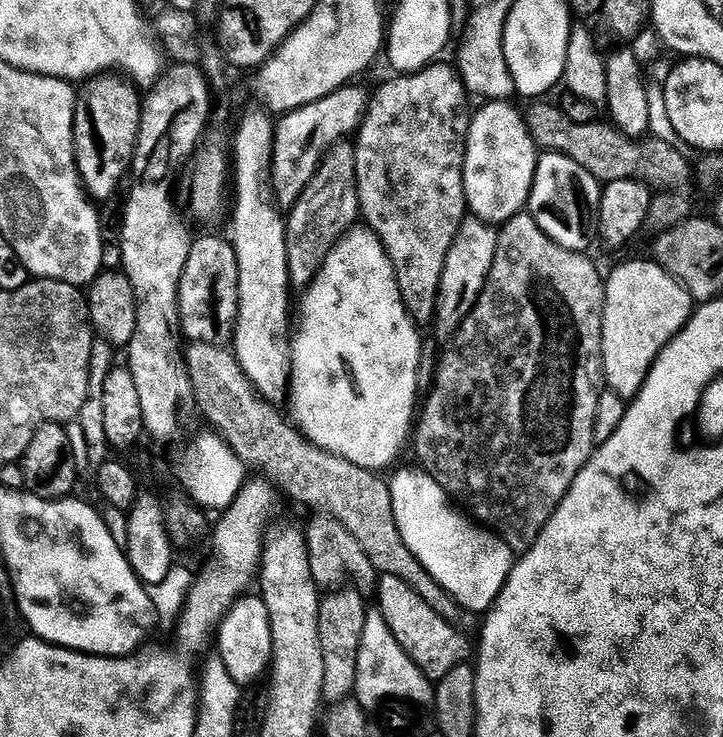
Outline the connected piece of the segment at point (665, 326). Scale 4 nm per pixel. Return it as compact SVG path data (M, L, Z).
M628 260L612 273L604 285L602 354L607 387L625 402L642 389L662 350L688 325L694 301L687 289L657 262Z

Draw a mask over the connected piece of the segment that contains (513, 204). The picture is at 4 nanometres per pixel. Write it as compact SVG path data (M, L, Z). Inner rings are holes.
M487 101L480 106L482 108L477 113L476 111L473 113L468 125L468 149L464 152L464 193L468 199L468 212L471 213L471 215L476 216L478 219L484 220L487 224L491 224L493 226L504 225L507 220L514 218L516 215L525 211L528 196L532 193L532 183L536 180L538 147L528 130L525 115L520 110L518 112L513 106L514 104L511 101ZM520 132L524 132L524 140L512 140L512 136L520 136ZM504 140L512 140L512 148L508 148L508 144L504 144Z

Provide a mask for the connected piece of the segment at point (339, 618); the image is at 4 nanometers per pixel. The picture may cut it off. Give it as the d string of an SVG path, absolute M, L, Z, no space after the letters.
M352 586L332 590L320 602L320 641L322 642L322 690L329 705L349 699L356 691L358 674L358 650L362 646L362 634L368 623L369 605L364 605L364 596Z

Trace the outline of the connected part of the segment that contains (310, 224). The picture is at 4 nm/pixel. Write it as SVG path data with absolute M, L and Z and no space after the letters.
M346 140L334 144L325 154L320 167L285 219L287 230L287 262L289 283L299 290L307 289L319 272L320 254L315 251L322 236L330 229L341 231L347 227L346 210L354 214L354 206L360 206L357 186L355 147Z

